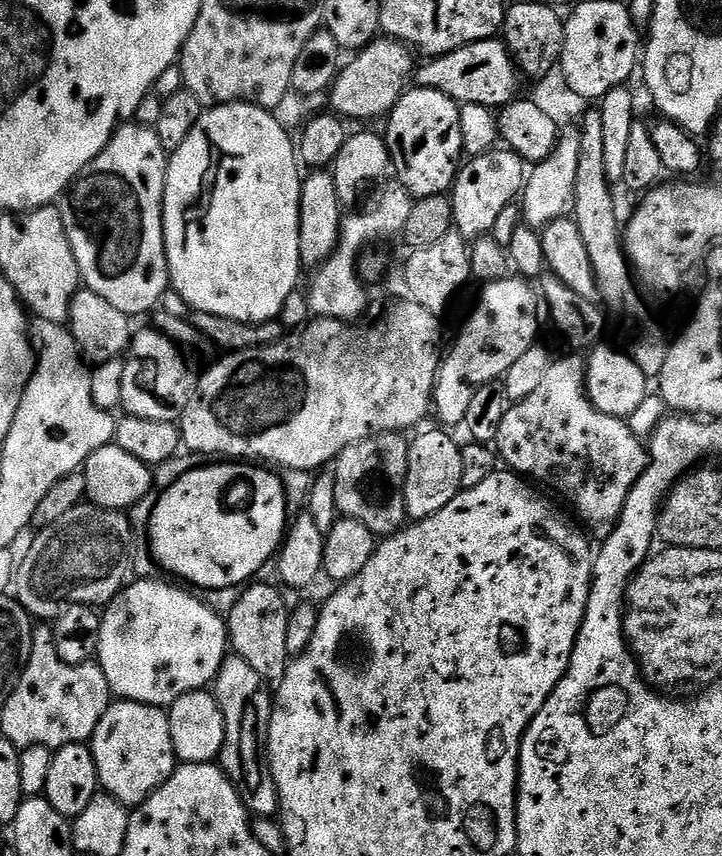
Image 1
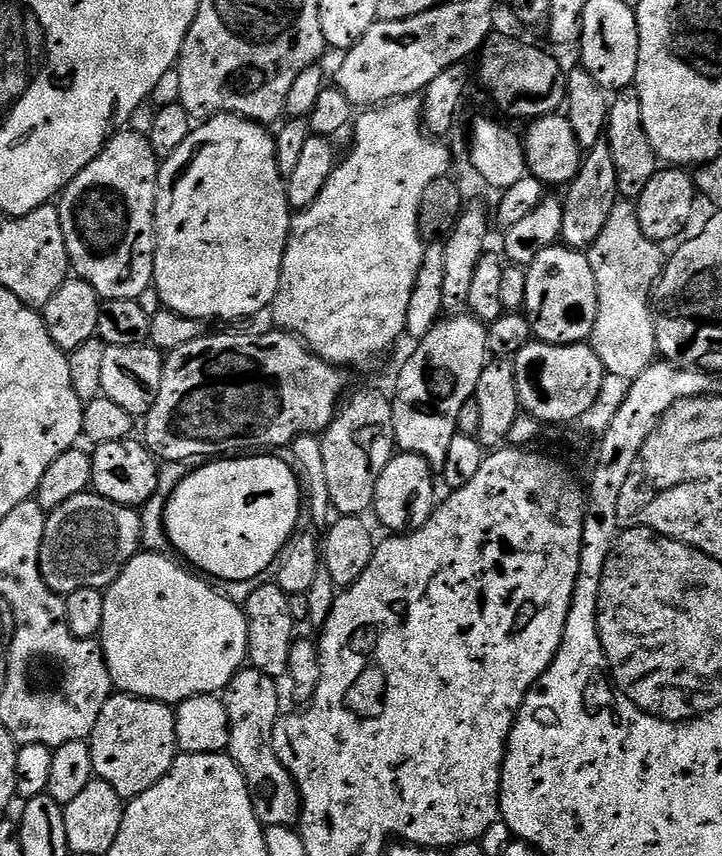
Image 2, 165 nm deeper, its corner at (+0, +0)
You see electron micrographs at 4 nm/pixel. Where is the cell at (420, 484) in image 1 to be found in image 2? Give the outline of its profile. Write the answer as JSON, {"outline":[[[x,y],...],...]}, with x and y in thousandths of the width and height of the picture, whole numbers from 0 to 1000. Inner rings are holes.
{"outline":[[[550,527],[543,537],[535,540],[535,549],[524,554],[524,563],[518,568],[514,597],[521,598],[522,605],[539,617],[539,623],[564,624],[586,614],[598,604],[607,588],[607,561],[598,555],[598,542],[572,528]]]}

